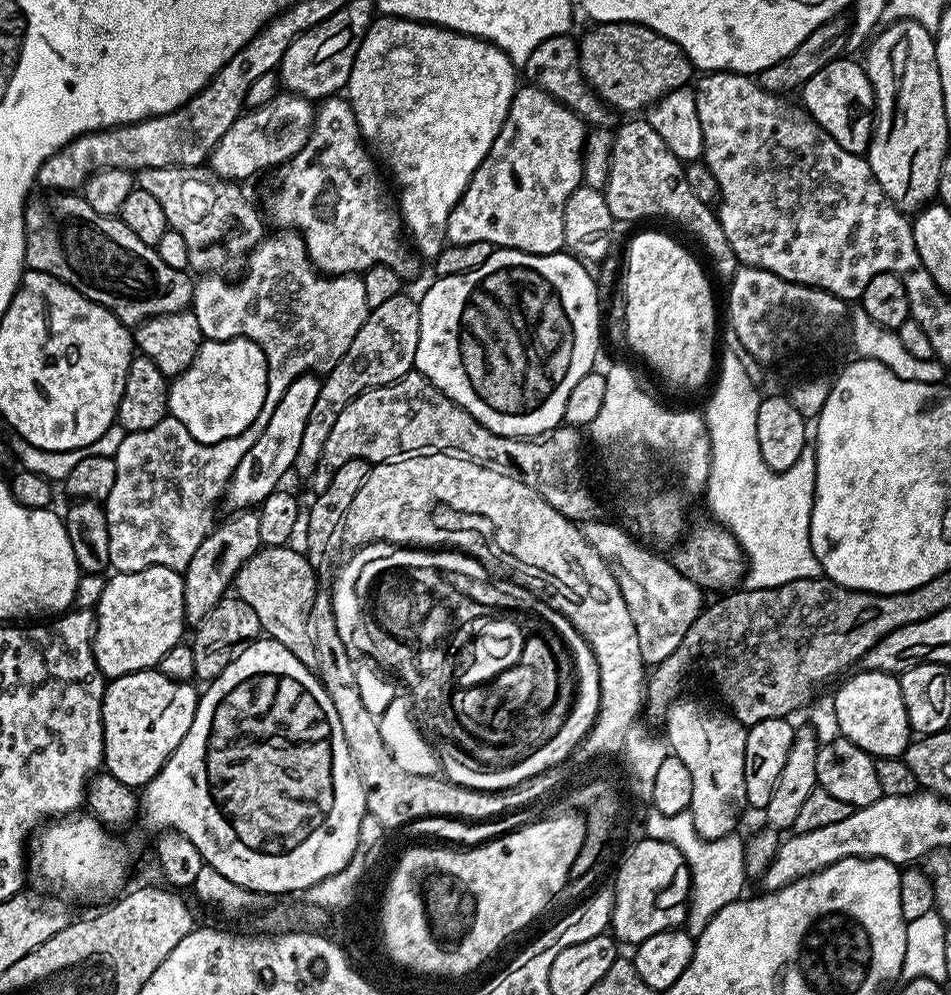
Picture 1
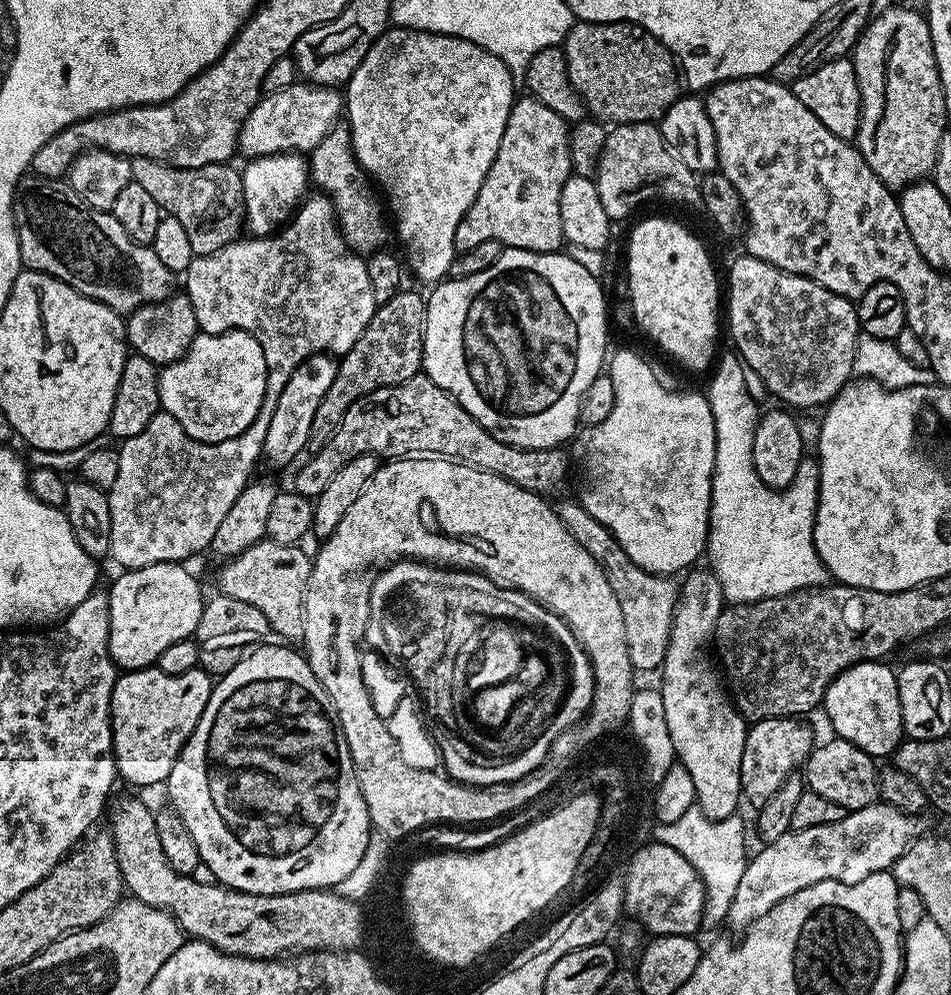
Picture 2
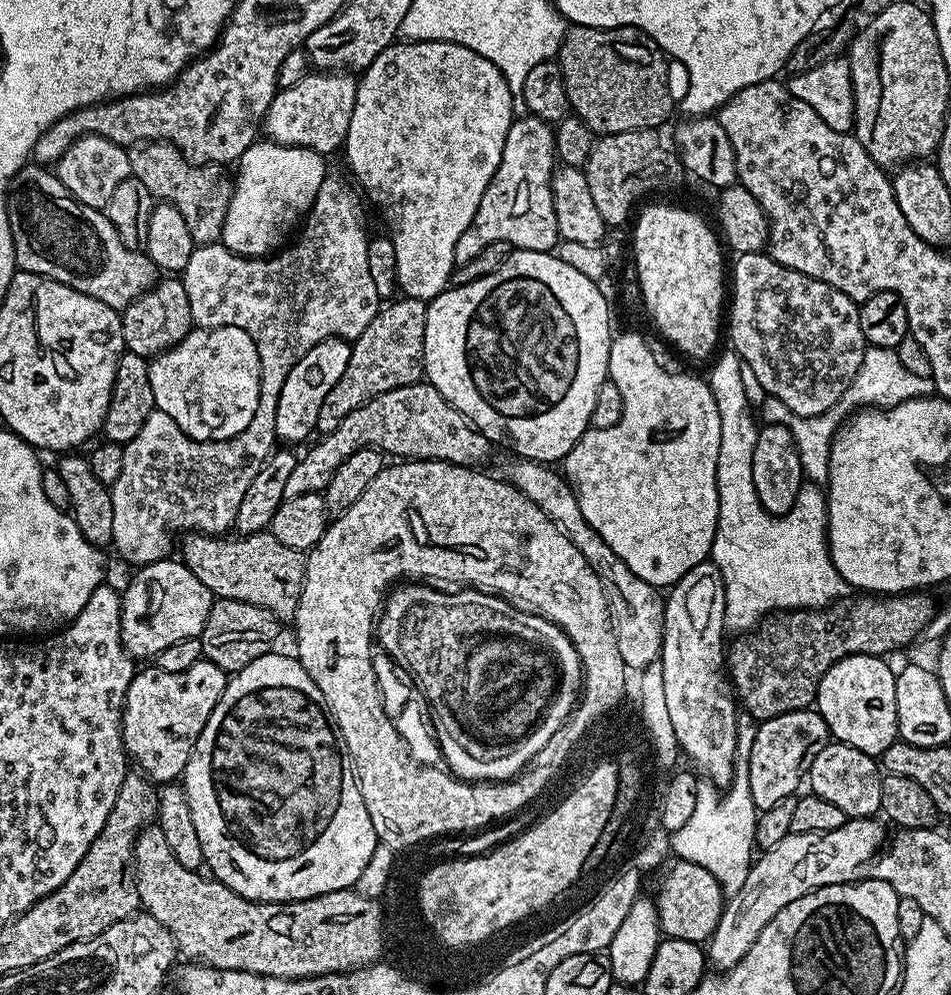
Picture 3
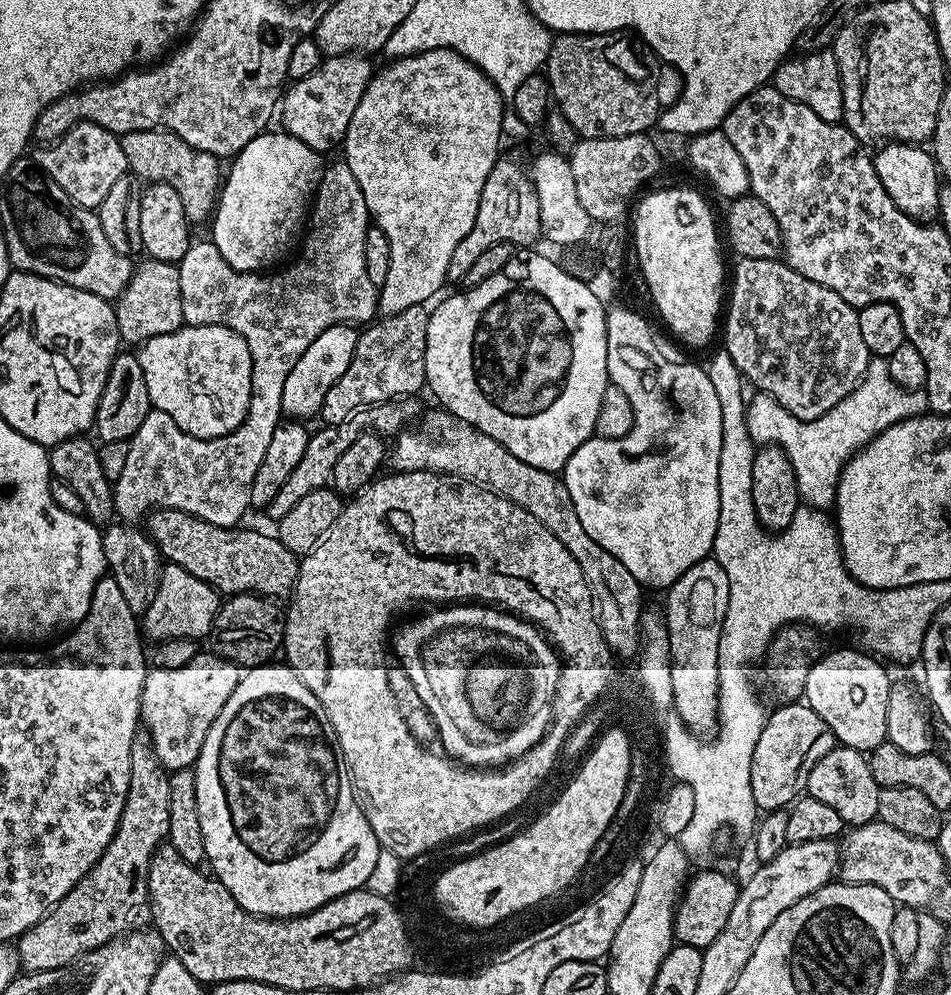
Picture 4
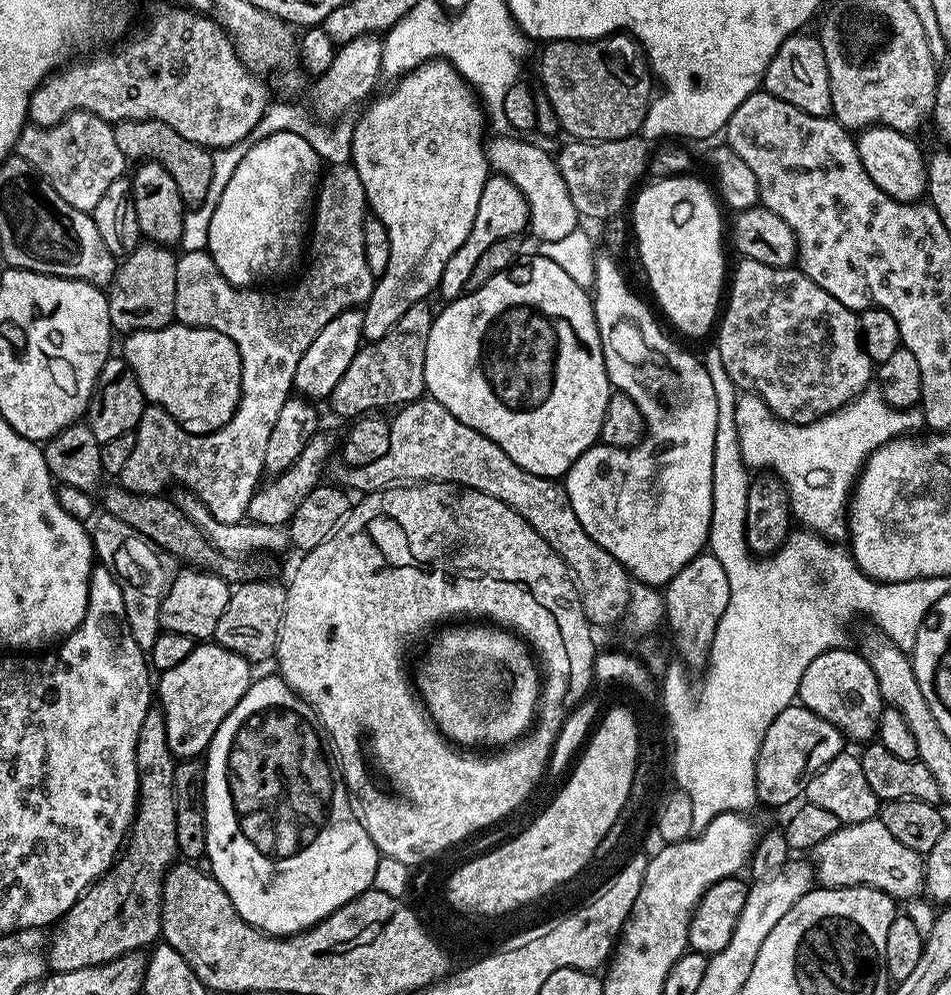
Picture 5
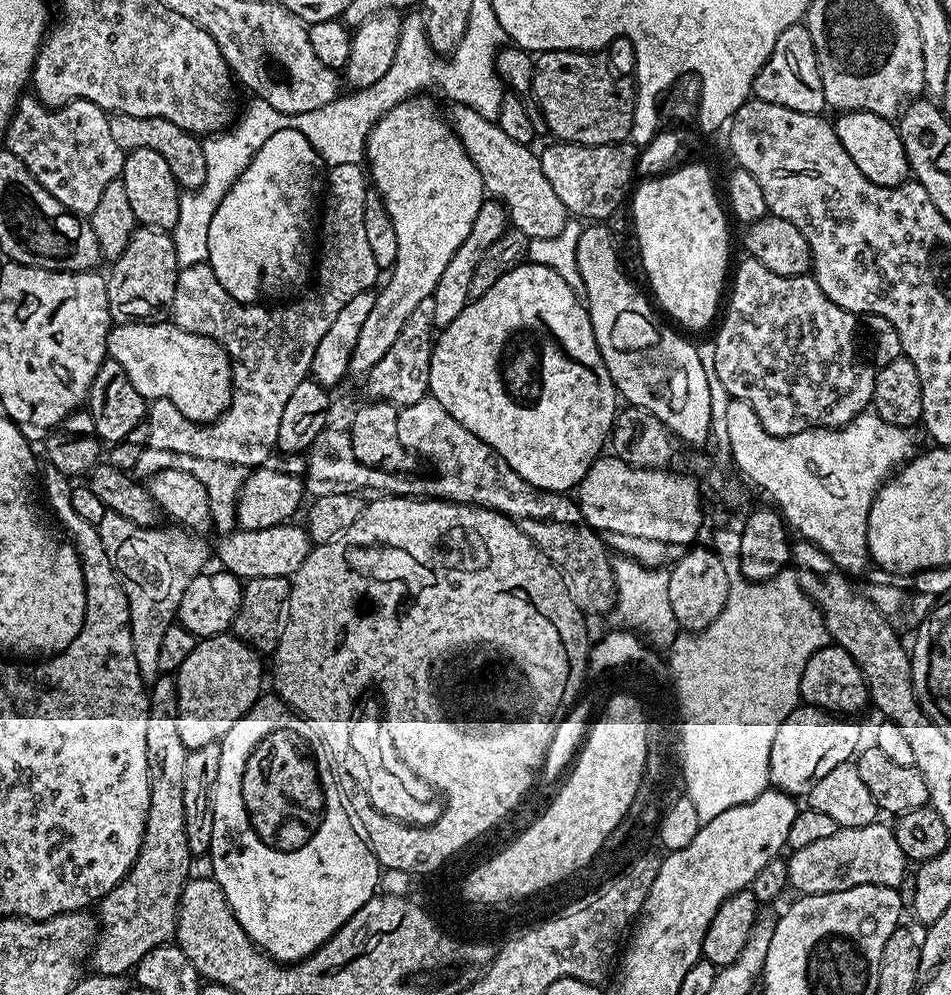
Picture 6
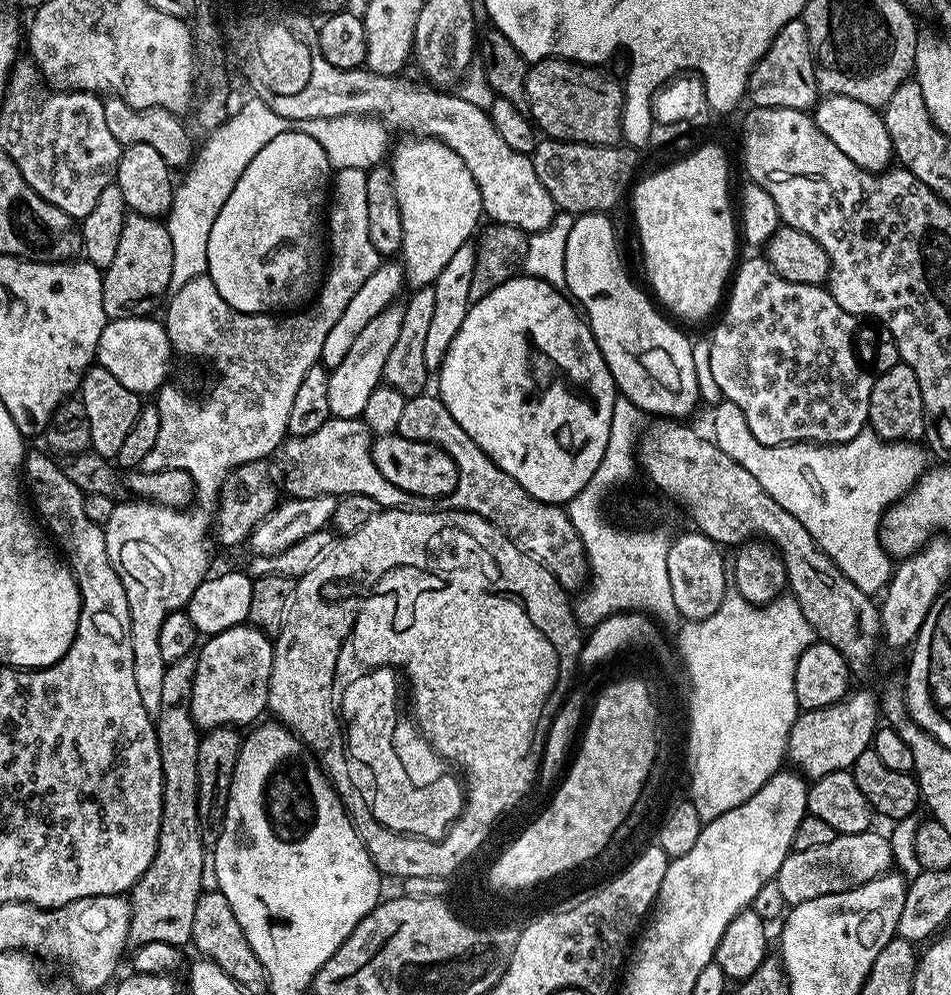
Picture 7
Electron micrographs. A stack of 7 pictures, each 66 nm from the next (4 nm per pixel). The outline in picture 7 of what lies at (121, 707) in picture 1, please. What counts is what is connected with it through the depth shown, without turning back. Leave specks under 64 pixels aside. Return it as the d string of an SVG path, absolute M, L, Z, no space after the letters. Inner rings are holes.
M247 622L207 637L199 645L194 656L196 673L192 679L192 697L186 701L188 708L192 711L192 720L197 729L227 728L241 726L240 724L252 726L261 719L260 715L265 715L268 707L268 683L272 669L273 647L274 644L269 633L262 632Z

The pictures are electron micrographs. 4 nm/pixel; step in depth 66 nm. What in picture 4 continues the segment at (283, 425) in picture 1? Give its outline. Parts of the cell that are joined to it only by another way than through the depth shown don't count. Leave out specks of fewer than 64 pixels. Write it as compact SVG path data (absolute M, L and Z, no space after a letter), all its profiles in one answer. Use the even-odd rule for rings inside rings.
M335 324L330 330L322 330L310 346L306 346L306 354L294 362L294 370L286 378L282 386L282 413L285 417L297 422L307 421L307 416L315 417L319 413L322 402L326 402L326 393L342 374L346 374L346 366L350 366L350 358L354 358L357 329L351 324Z

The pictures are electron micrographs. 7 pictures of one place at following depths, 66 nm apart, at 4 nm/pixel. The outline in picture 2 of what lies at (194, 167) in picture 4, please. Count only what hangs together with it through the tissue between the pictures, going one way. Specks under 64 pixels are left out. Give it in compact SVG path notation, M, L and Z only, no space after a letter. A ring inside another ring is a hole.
M135 157L132 179L158 202L167 215L177 218L189 235L193 256L209 256L230 243L235 243L245 227L244 181L231 163L207 164L201 168L173 168L163 160Z

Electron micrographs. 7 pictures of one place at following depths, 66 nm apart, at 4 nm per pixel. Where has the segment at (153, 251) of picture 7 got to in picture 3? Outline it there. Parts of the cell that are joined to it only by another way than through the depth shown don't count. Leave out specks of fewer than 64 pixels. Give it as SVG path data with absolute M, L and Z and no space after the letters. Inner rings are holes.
M160 278L136 300L122 310L122 338L125 349L145 358L155 358L161 352L172 348L193 331L190 314L190 298L186 298L186 286L180 278Z

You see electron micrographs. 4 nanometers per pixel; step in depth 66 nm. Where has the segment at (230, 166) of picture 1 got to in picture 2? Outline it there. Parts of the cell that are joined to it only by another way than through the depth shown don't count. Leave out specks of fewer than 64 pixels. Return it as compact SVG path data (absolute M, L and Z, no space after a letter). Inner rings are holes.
M295 82L277 92L269 92L261 95L260 101L250 110L246 122L240 131L239 151L245 152L245 157L255 158L257 156L278 156L281 154L310 154L330 134L333 128L337 127L339 118L346 108L346 100L340 96L335 87L309 84L307 82Z

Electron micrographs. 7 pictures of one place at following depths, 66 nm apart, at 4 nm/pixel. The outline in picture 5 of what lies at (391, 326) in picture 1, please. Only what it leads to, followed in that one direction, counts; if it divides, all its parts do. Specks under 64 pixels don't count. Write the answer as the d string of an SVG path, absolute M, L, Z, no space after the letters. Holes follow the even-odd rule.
M427 303L415 304L410 306L410 310L406 310L406 314L402 314L402 318L398 318L398 322L390 329L382 338L365 343L359 352L354 354L354 358L350 362L350 366L346 366L346 374L342 374L342 378L338 378L338 386L334 386L330 397L332 408L340 416L352 416L351 418L359 418L365 414L371 413L373 410L384 410L380 408L392 408L411 404L412 401L421 399L425 395L426 389L424 387L424 371L426 370L426 342L430 338L430 326L434 319L433 309L428 309Z

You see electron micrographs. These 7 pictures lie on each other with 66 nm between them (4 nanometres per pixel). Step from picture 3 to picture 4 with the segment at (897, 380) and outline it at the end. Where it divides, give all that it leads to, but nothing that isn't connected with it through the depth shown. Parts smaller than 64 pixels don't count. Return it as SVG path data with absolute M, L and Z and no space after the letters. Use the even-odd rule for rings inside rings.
M884 358L869 359L866 374L858 381L854 391L838 402L838 406L813 420L800 420L790 414L790 410L786 410L770 394L759 390L751 394L753 396L747 401L744 414L750 438L760 446L777 444L787 454L790 466L794 466L794 478L798 478L801 501L821 510L835 505L840 471L848 459L890 426L929 411L927 391L900 388L898 382L890 378L888 362Z

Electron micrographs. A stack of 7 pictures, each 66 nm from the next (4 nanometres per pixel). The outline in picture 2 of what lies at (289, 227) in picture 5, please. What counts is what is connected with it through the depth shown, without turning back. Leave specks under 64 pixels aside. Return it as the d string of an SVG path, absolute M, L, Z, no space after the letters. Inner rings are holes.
M303 155L257 156L242 168L244 219L253 237L273 235L299 209L310 188L310 164Z

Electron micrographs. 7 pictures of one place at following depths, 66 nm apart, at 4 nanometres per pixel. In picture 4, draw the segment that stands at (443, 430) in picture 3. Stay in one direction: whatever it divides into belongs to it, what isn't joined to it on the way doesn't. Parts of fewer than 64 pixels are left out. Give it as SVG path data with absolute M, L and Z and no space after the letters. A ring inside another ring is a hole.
M397 398L387 400L381 404L374 404L370 408L365 408L363 412L355 412L346 422L338 422L327 426L320 426L320 429L313 431L308 437L306 454L302 454L302 462L298 462L297 468L290 473L290 478L286 478L286 483L282 485L282 490L274 494L274 502L270 502L266 509L266 515L272 522L279 522L286 514L290 514L291 508L301 500L319 488L327 488L330 484L330 477L334 470L334 462L342 458L342 454L354 443L354 438L358 438L360 433L367 430L376 433L377 436L385 438L395 437L405 431L406 425L421 415L422 408L416 405L417 401L412 398Z

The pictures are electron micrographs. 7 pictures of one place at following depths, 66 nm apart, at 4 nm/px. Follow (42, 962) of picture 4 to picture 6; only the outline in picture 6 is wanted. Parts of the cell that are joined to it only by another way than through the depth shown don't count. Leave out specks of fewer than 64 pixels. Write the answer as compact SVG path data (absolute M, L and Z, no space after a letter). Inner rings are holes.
M164 674L159 677L151 685L150 688L150 703L148 705L148 721L146 722L146 756L148 758L148 777L152 785L150 786L150 810L148 811L148 828L144 831L144 842L140 847L138 858L134 862L134 866L122 878L122 882L118 882L118 886L114 886L114 890L110 890L104 899L99 901L98 908L98 943L93 947L90 953L91 971L102 976L124 976L131 973L136 967L136 963L140 961L146 954L150 954L150 950L154 950L158 946L169 943L176 934L176 915L180 909L180 895L184 889L184 885L190 879L188 871L192 868L194 857L190 850L190 842L188 841L188 831L186 830L186 806L184 805L184 783L186 782L186 758L190 749L182 742L182 738L178 736L178 705L176 703L176 681L171 675Z

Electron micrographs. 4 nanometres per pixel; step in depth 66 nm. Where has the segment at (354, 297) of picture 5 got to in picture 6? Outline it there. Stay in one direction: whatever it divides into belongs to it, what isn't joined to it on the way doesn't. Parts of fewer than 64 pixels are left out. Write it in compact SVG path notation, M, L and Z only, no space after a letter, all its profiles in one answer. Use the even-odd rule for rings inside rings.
M359 164L331 166L327 169L326 195L322 200L322 219L318 224L318 259L314 264L314 279L307 291L289 299L285 308L272 308L276 306L264 302L240 304L224 289L222 282L218 282L207 262L181 268L178 274L170 313L171 323L187 332L217 340L228 351L228 357L232 359L232 401L228 409L210 424L195 424L193 420L187 420L182 410L178 410L174 402L169 400L151 401L146 408L147 440L132 472L140 480L146 480L166 469L194 474L206 487L213 527L219 533L226 534L235 529L237 498L245 478L249 471L261 467L271 457L268 455L274 452L278 422L282 422L282 409L298 382L309 379L314 350L318 350L318 342L322 342L326 330L330 330L330 322L338 318L346 302L358 294L375 289L381 279L382 269L374 262L374 254L366 238L365 203L369 189L365 169Z

